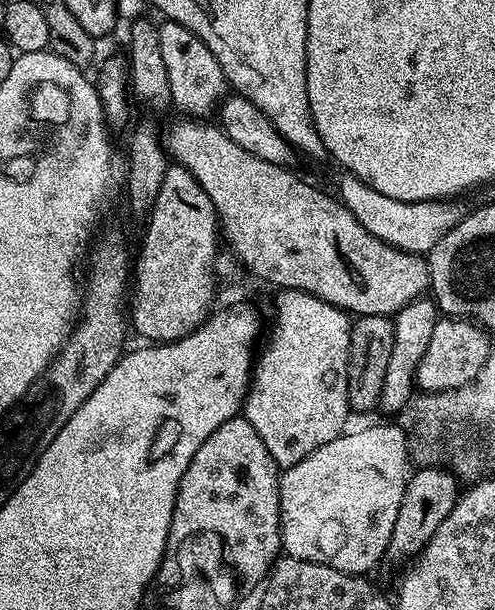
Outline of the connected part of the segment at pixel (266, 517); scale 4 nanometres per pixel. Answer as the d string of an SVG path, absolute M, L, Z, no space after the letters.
M246 417L225 421L225 425L209 433L201 449L193 453L193 461L189 461L189 469L185 469L181 477L175 498L170 542L175 544L187 538L190 540L191 531L210 533L221 540L225 548L226 562L233 568L236 576L243 575L247 583L262 584L274 567L275 560L280 558L283 545L283 538L279 532L280 474L279 464L275 462L269 449L265 449L265 441L257 437L257 429L249 425Z

